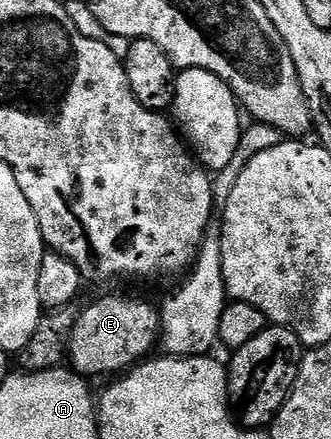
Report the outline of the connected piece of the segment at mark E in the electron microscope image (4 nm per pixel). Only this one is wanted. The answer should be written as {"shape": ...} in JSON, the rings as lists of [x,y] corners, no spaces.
{"shape":[[[110,295],[107,299],[96,300],[91,307],[81,308],[74,331],[70,335],[68,363],[83,377],[125,373],[141,364],[151,354],[149,351],[154,346],[159,346],[161,334],[161,314],[157,306],[153,307],[142,299]]]}

